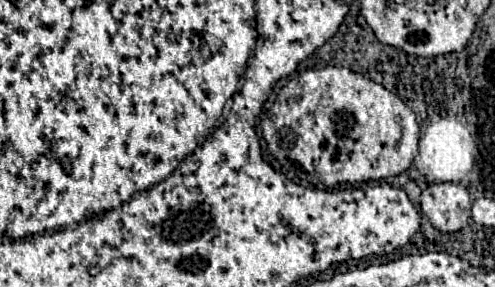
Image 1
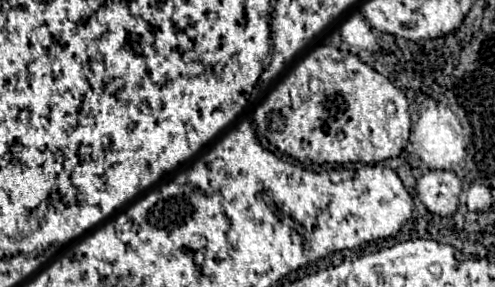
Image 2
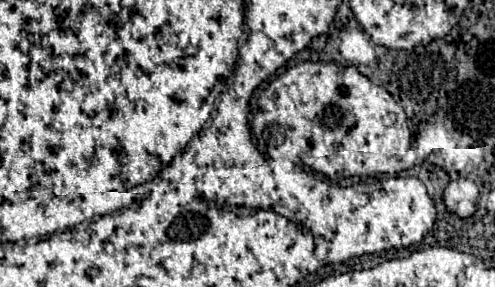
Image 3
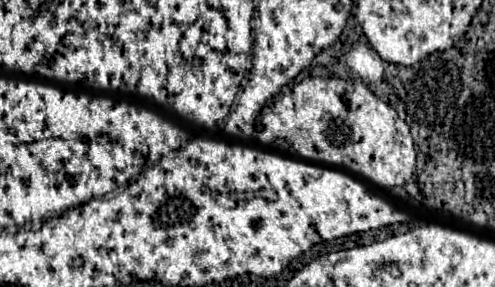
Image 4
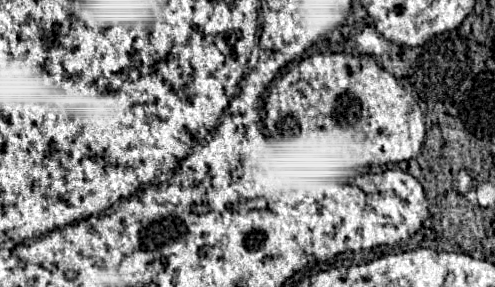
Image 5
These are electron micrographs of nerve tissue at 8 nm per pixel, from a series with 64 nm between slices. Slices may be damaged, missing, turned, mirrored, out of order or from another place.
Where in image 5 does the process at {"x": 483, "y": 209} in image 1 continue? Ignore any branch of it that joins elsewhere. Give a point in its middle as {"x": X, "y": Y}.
{"x": 488, "y": 193}

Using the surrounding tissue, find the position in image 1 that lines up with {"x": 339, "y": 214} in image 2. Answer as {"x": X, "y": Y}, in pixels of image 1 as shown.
{"x": 348, "y": 227}

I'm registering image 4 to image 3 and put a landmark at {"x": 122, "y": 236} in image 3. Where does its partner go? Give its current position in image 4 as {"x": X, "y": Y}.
{"x": 115, "y": 220}

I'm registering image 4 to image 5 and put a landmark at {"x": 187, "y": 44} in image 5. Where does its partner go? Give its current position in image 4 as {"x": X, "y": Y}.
{"x": 179, "y": 66}

